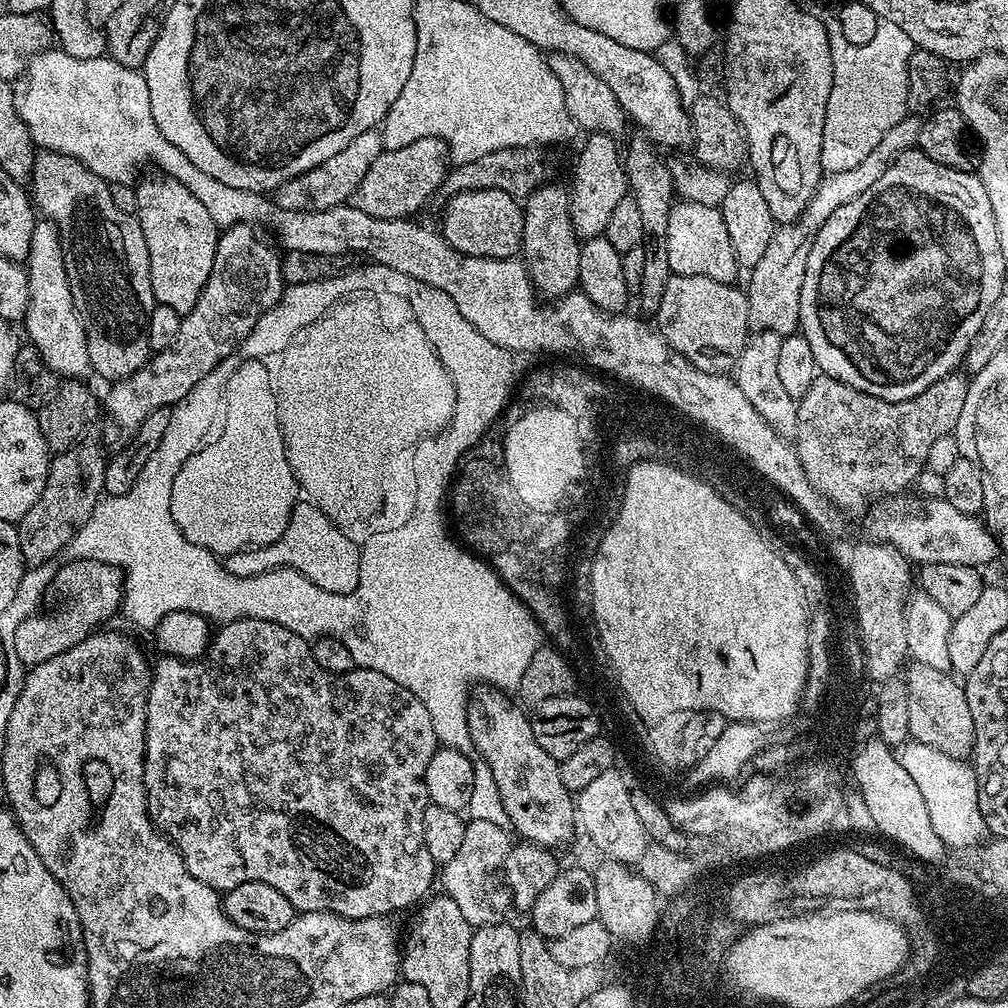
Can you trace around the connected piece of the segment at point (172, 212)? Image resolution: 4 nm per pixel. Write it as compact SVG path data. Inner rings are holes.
M156 174L153 180L141 179L135 185L138 194L138 206L134 213L136 221L142 226L142 234L146 238L146 250L150 254L150 282L152 293L157 304L170 306L170 310L178 310L180 313L194 310L194 302L202 294L210 274L214 270L214 254L218 250L221 229L216 227L214 218L206 211L206 206L182 186L174 178L163 174Z

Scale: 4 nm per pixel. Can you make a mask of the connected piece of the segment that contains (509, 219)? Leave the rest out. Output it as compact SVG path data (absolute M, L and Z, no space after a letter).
M470 190L447 199L442 234L454 250L478 258L513 258L521 251L524 209L517 197L502 190Z

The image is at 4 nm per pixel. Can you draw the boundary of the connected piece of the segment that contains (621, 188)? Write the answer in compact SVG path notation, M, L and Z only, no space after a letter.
M593 132L587 137L588 141L580 148L580 153L576 156L576 165L572 168L572 184L570 183L570 218L572 219L572 229L576 235L584 240L592 240L596 236L603 236L606 230L606 222L610 222L610 214L618 207L618 202L622 202L624 196L629 195L628 175L624 172L624 162L621 149L616 149L616 140L607 136L604 132Z

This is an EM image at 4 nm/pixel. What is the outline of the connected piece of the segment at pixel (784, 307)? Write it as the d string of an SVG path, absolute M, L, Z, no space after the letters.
M916 114L905 115L886 134L882 134L882 142L870 150L866 158L851 170L830 172L820 177L820 184L816 188L814 198L806 206L806 210L793 224L779 225L770 238L770 247L762 259L750 270L752 276L746 283L748 294L748 318L751 327L765 332L777 332L783 338L791 336L800 327L800 303L802 302L802 282L806 282L806 262L810 258L812 241L816 239L818 230L846 202L854 202L854 198L866 194L886 170L902 153L917 147L916 139L920 133L921 117Z

